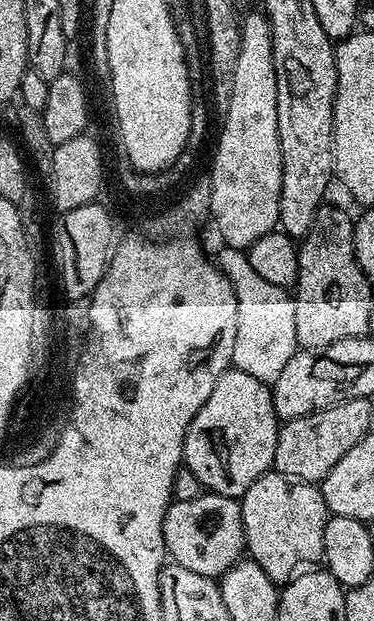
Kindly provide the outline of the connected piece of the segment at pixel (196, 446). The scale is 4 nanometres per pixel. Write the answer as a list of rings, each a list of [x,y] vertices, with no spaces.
[[[234,367],[226,369],[217,379],[217,387],[213,387],[213,395],[205,399],[205,407],[197,411],[193,423],[189,423],[189,431],[183,444],[182,464],[203,484],[204,490],[220,493],[226,497],[242,498],[253,483],[261,475],[272,472],[279,438],[279,416],[273,407],[271,385],[261,379],[253,379],[253,375],[245,375],[245,371]]]

